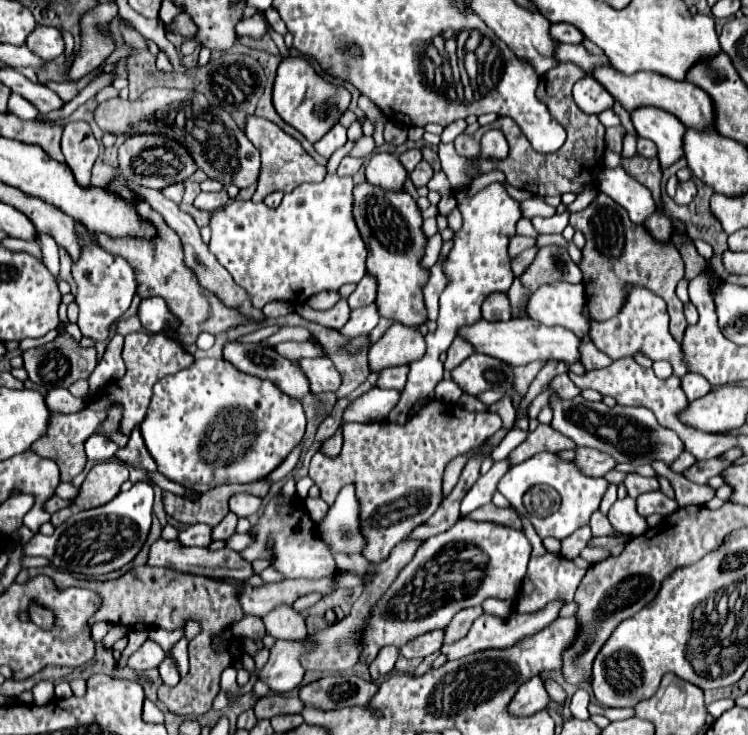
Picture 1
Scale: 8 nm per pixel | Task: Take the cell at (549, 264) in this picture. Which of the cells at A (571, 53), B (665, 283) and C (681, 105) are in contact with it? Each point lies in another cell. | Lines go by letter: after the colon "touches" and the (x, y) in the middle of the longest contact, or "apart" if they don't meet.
A: apart
B: touches (580, 270)
C: apart

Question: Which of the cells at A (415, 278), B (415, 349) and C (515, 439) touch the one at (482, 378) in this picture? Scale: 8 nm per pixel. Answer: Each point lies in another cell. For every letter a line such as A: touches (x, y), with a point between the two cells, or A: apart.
A: apart
B: apart
C: apart

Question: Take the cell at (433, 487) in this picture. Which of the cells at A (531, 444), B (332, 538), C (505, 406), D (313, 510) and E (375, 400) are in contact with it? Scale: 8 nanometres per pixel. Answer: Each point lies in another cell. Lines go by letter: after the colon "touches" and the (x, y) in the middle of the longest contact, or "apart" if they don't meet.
A: apart
B: touches (358, 512)
C: touches (498, 415)
D: touches (324, 500)
E: touches (364, 422)

